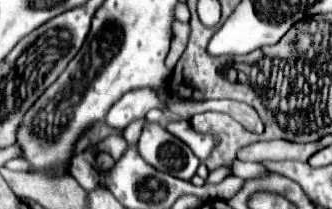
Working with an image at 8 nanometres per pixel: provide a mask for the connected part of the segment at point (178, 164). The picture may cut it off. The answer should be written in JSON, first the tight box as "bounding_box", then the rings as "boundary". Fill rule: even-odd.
{"bounding_box":[137,122,199,180],"boundary":[[[147,122],[143,128],[137,142],[137,152],[149,166],[181,180],[191,180],[199,166],[199,158],[187,144],[171,136],[167,130],[163,130],[163,126],[151,122]]]}

